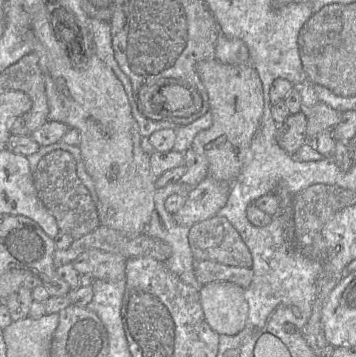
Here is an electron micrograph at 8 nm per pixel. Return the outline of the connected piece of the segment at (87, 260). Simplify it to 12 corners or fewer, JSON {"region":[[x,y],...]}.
{"region":[[89,249],[73,262],[94,279],[125,279],[126,258]]}

